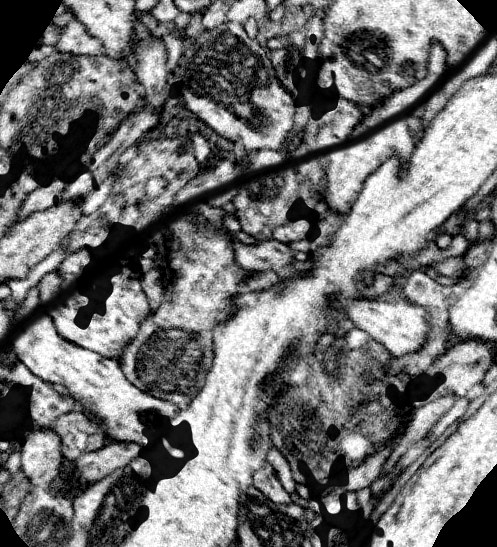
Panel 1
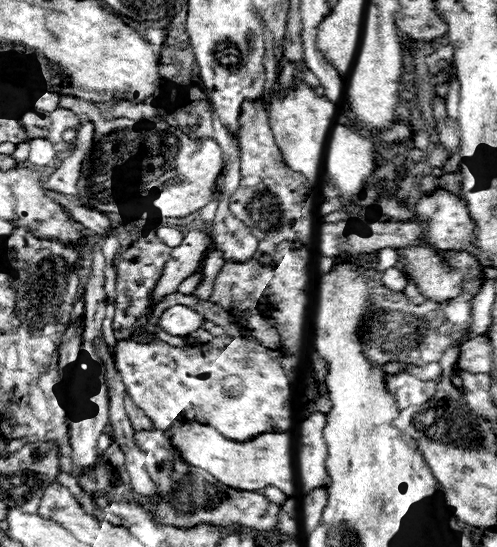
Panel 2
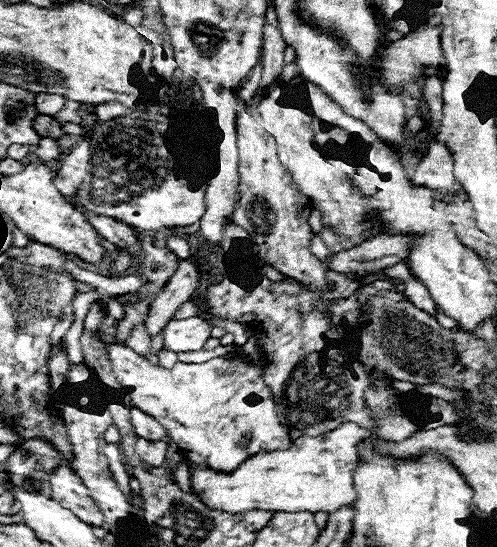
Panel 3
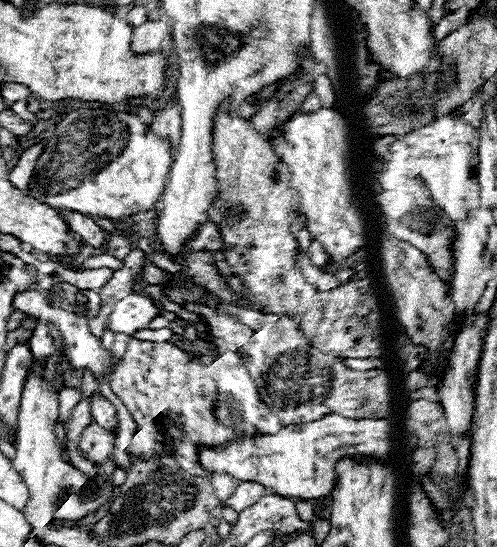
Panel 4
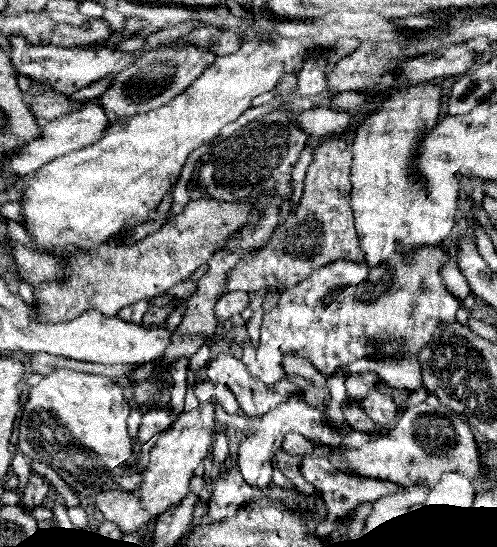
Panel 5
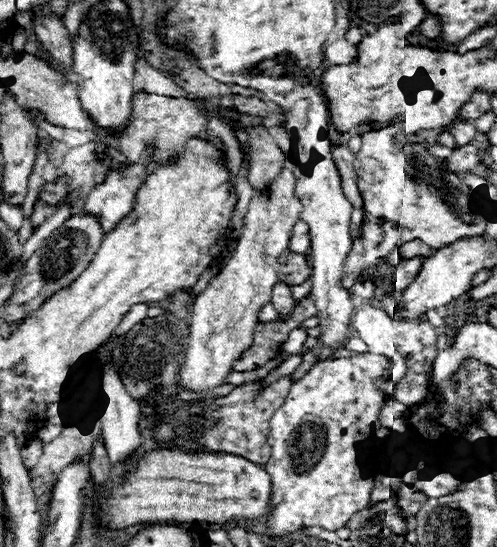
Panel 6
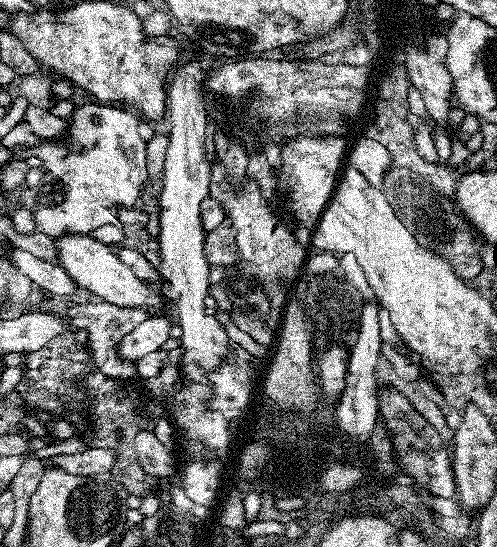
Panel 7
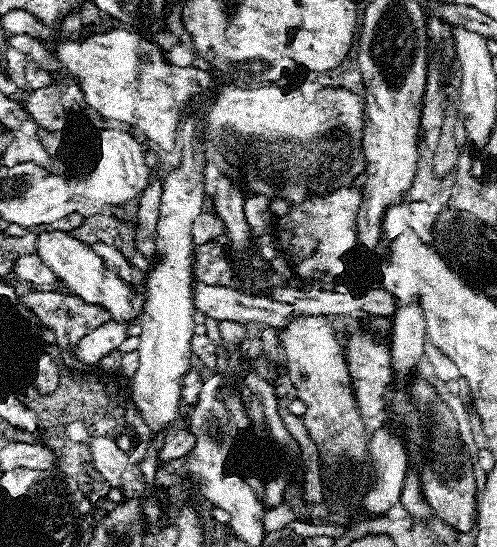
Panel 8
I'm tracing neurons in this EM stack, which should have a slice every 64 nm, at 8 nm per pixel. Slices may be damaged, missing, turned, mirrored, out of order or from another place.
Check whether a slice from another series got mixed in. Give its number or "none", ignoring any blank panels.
none

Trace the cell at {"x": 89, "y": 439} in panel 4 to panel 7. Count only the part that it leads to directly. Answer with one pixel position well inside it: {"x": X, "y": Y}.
{"x": 97, "y": 461}

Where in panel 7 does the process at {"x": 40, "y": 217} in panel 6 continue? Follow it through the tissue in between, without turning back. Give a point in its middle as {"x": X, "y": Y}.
{"x": 427, "y": 149}

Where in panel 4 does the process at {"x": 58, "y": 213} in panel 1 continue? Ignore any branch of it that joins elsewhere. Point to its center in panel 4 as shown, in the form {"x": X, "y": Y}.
{"x": 58, "y": 494}

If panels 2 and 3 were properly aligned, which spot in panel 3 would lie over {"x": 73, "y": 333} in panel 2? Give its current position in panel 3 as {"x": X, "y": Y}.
{"x": 63, "y": 334}

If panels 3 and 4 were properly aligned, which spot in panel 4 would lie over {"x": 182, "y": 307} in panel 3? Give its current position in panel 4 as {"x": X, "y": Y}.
{"x": 134, "y": 286}

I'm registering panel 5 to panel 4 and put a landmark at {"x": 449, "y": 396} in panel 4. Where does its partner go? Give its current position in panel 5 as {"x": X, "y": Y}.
{"x": 327, "y": 42}

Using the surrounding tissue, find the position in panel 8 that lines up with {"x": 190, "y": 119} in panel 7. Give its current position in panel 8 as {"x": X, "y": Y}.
{"x": 194, "y": 141}

